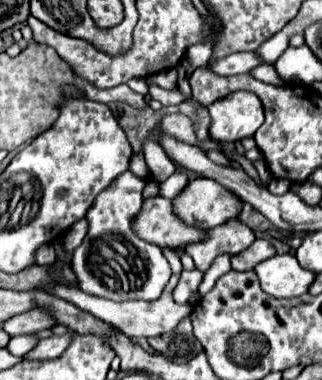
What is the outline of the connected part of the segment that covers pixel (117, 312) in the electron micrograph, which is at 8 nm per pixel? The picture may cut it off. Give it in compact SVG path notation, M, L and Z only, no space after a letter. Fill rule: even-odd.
M173 274L171 280L169 280L169 284L167 284L167 288L165 288L165 294L159 300L155 300L155 302L143 302L143 300L139 300L139 302L113 302L113 300L103 300L99 296L85 294L77 286L75 288L61 286L61 288L45 288L45 290L51 292L51 294L55 294L55 296L59 296L59 298L63 298L63 300L67 300L67 302L71 302L71 304L75 304L81 310L85 310L85 312L101 318L103 322L117 326L129 338L139 338L139 336L153 338L153 336L163 336L167 332L173 332L181 320L185 320L185 318L191 316L191 310L193 310L191 304L175 304L173 298L171 298L171 290L175 288L177 280L179 280L179 276Z

